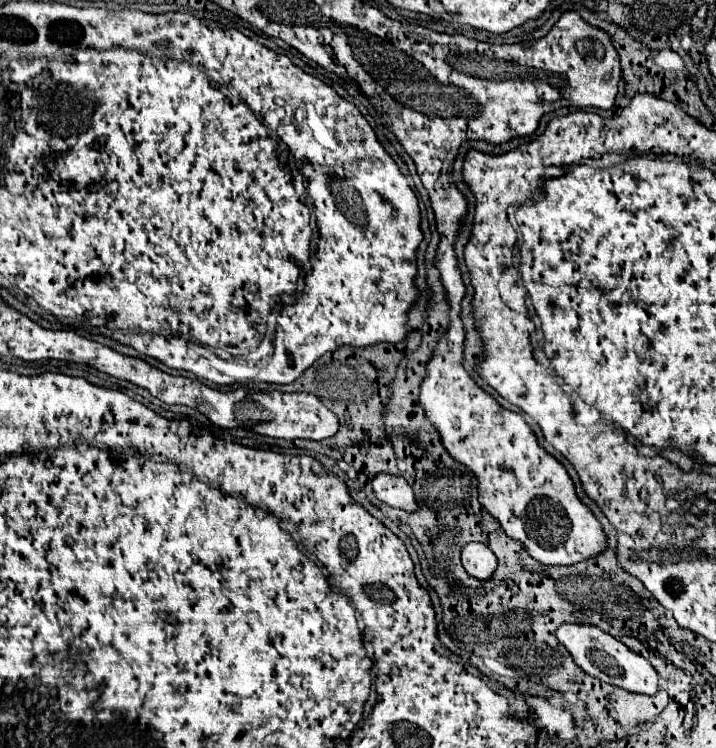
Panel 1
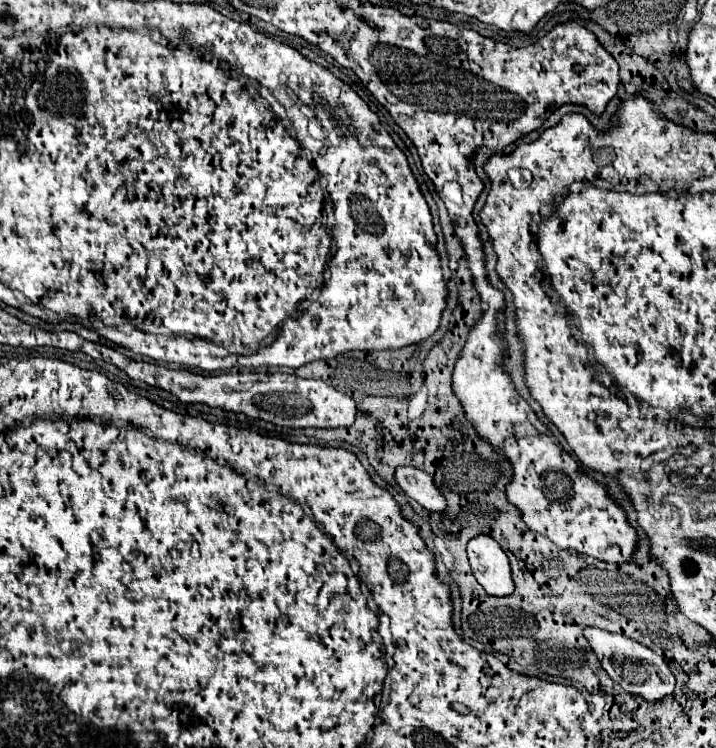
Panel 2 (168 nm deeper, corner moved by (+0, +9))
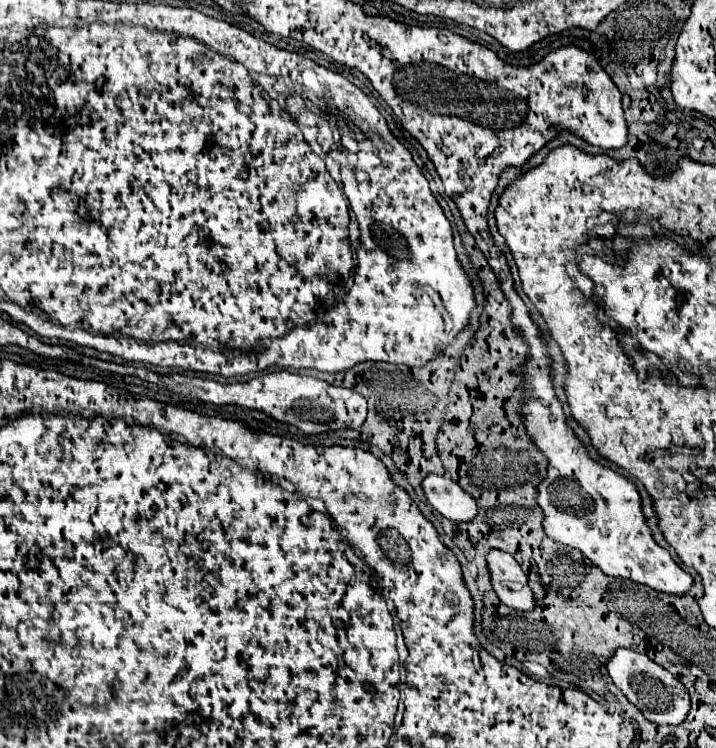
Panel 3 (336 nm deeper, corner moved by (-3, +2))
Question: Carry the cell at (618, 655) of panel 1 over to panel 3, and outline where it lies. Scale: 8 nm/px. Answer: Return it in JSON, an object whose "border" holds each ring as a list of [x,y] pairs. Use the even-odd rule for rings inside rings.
{"border":[[[617,649],[613,657],[607,661],[607,671],[613,683],[621,689],[621,693],[649,719],[657,725],[679,725],[683,723],[689,711],[689,693],[677,677],[673,677],[667,669],[651,661],[647,655],[631,651],[631,649]]]}

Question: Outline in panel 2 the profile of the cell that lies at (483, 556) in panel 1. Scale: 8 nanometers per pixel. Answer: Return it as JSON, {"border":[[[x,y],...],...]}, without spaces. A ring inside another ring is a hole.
{"border":[[[476,536],[468,542],[468,560],[476,580],[490,596],[508,596],[514,592],[510,560],[500,544],[490,536]]]}

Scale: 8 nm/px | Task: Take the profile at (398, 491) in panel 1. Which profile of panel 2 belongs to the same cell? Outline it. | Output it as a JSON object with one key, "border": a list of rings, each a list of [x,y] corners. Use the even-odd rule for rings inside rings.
{"border":[[[402,466],[396,470],[396,480],[402,486],[402,490],[416,502],[420,502],[430,512],[444,512],[446,510],[446,498],[436,488],[434,478],[414,466]]]}

